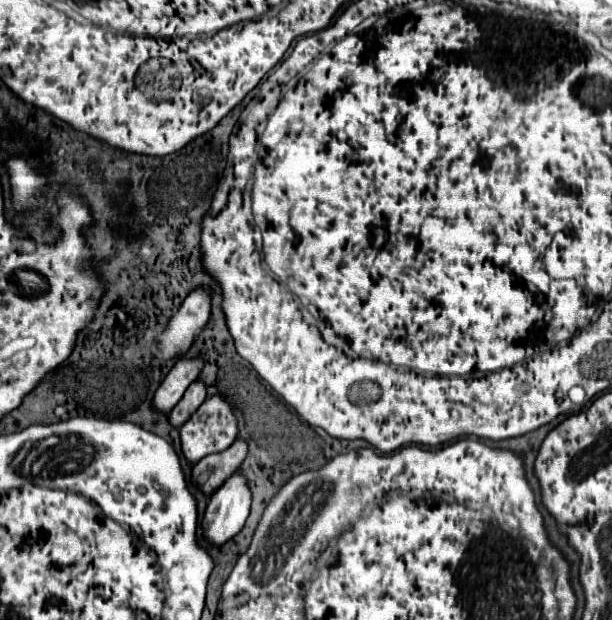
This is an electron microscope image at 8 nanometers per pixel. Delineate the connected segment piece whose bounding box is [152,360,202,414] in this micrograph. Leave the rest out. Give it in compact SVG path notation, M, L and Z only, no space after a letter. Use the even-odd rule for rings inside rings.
M178 360L164 378L164 382L158 386L152 398L152 410L160 414L168 414L184 396L184 390L196 380L200 368L202 368L202 360Z

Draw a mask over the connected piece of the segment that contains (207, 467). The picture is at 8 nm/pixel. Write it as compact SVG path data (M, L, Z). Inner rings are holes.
M238 438L228 450L204 456L192 468L192 484L196 484L202 490L202 494L210 496L240 468L240 462L244 460L246 452L248 452L246 440Z

